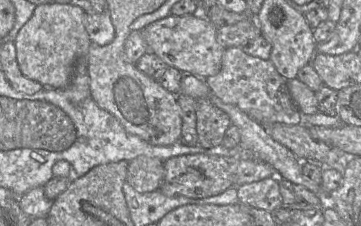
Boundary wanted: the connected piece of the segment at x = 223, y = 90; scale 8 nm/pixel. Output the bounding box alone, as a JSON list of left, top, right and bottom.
[205,47,303,125]

